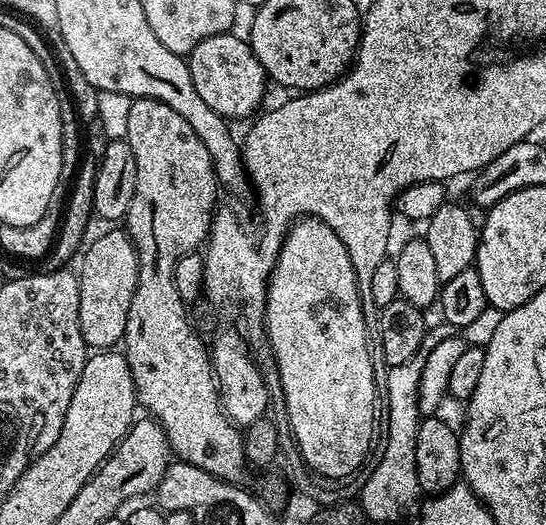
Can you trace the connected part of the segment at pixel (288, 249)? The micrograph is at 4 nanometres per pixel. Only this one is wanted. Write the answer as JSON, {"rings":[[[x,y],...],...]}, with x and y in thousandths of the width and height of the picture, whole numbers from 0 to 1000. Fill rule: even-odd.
{"rings":[[[553,411],[531,429],[522,440],[522,455],[515,467],[515,478],[507,490],[507,501],[500,522],[493,528],[493,547],[487,549],[487,640],[495,648],[496,670],[502,672],[504,693],[511,701],[511,720],[516,726],[518,747],[524,750],[526,800],[529,819],[537,832],[551,836],[553,857],[559,857],[559,870],[582,895],[593,895],[597,903],[632,903],[654,888],[661,867],[668,861],[668,827],[672,815],[679,815],[679,770],[687,764],[681,756],[681,720],[678,707],[687,699],[683,674],[676,669],[676,644],[679,651],[679,621],[668,615],[670,585],[661,573],[661,558],[654,547],[650,510],[643,503],[643,488],[636,488],[636,472],[614,442],[592,419]]]}

